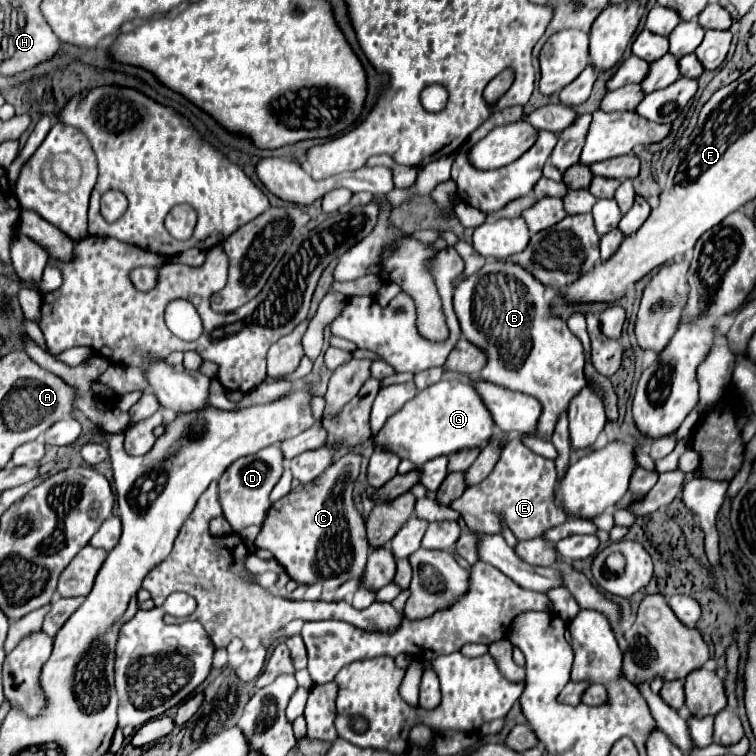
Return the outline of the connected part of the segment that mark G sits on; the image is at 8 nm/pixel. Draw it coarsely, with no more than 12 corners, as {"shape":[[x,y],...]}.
{"shape":[[442,379],[374,437],[414,465],[494,437],[478,391]]}

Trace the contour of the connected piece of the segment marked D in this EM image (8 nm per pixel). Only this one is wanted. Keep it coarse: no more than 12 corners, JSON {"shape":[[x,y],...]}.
{"shape":[[280,447],[234,461],[218,481],[234,531],[262,525],[284,473]]}

